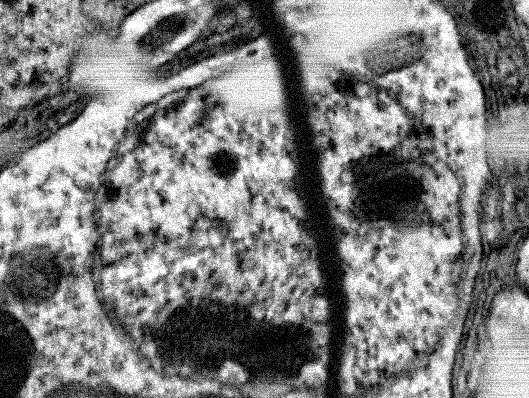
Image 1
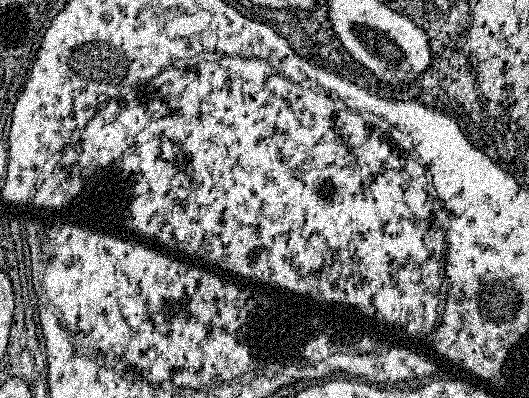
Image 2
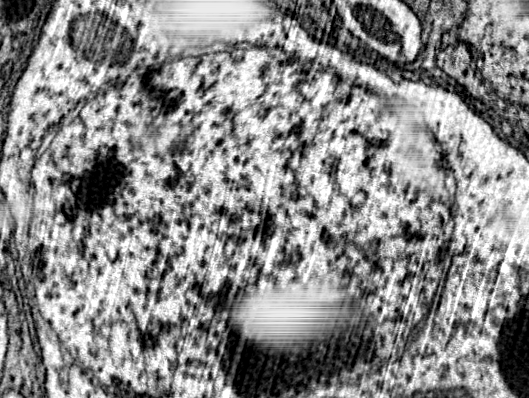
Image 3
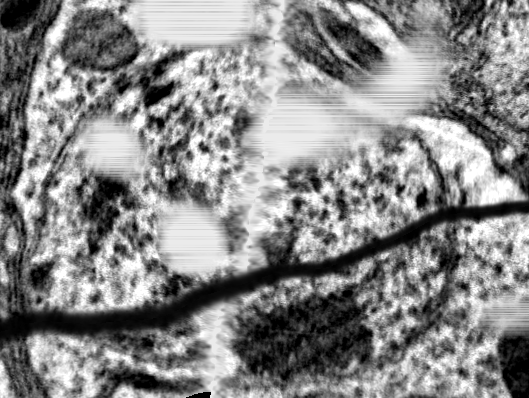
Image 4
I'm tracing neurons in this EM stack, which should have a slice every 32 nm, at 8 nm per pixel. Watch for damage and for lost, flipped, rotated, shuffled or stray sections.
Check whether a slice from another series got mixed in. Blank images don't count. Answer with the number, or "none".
none

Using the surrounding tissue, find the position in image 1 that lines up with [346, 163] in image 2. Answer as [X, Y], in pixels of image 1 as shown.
[201, 136]

